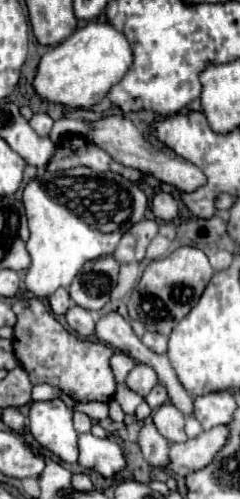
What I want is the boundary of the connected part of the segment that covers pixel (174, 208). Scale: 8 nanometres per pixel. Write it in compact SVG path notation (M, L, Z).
M156 193L152 199L152 213L162 221L172 221L178 217L178 199L170 193Z

